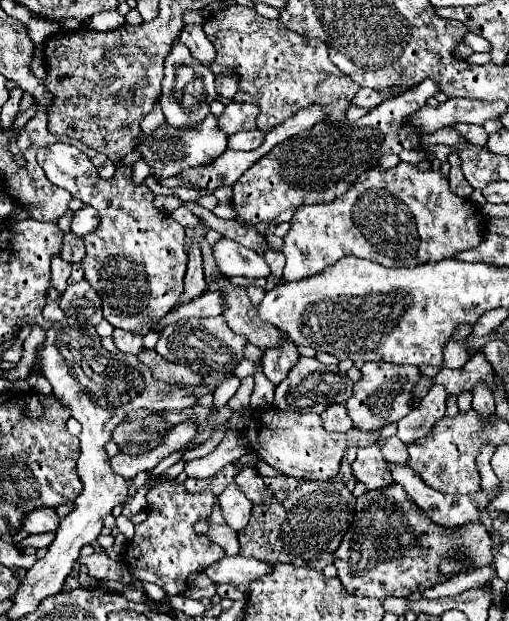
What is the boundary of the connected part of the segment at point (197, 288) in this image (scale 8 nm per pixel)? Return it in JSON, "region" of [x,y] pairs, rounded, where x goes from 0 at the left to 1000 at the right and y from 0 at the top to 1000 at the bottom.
{"region":[[[379,390],[371,403],[371,425],[367,425],[367,441],[363,441],[363,467],[344,493],[356,493],[363,486],[391,480],[403,467],[407,467],[407,454],[399,444],[399,419],[391,406],[391,393]]]}

